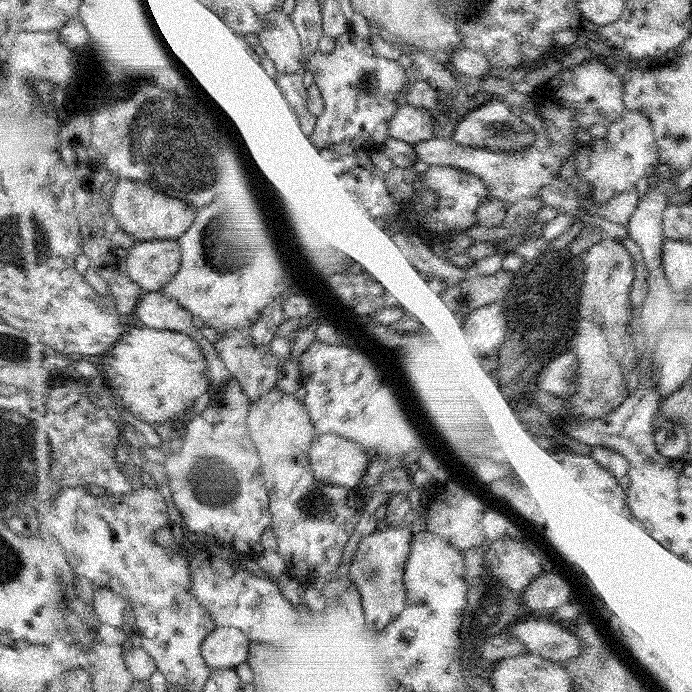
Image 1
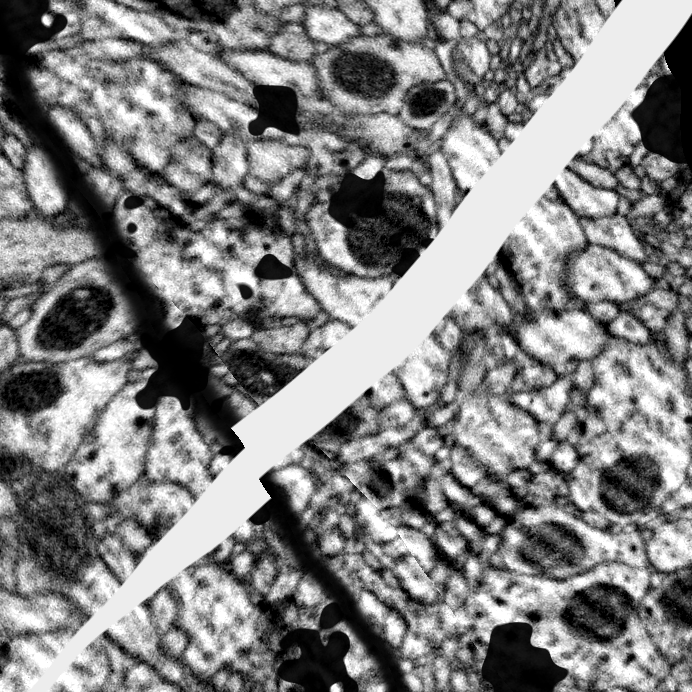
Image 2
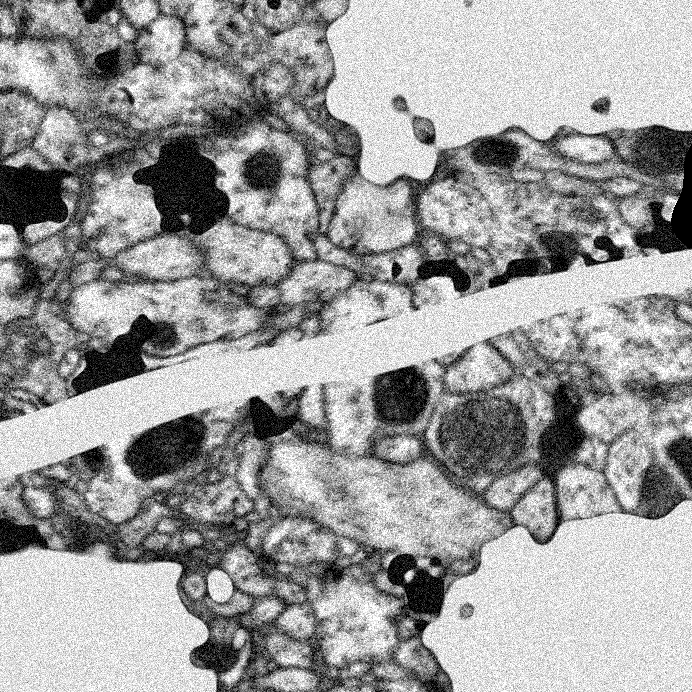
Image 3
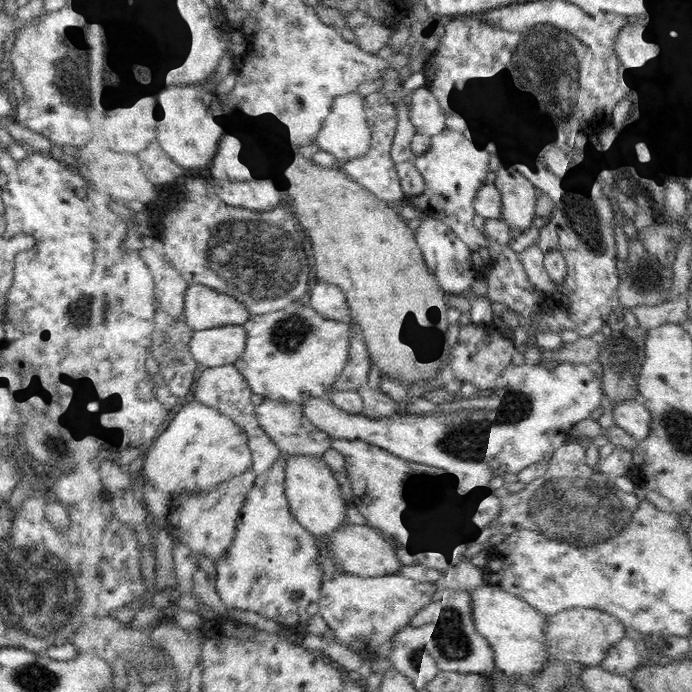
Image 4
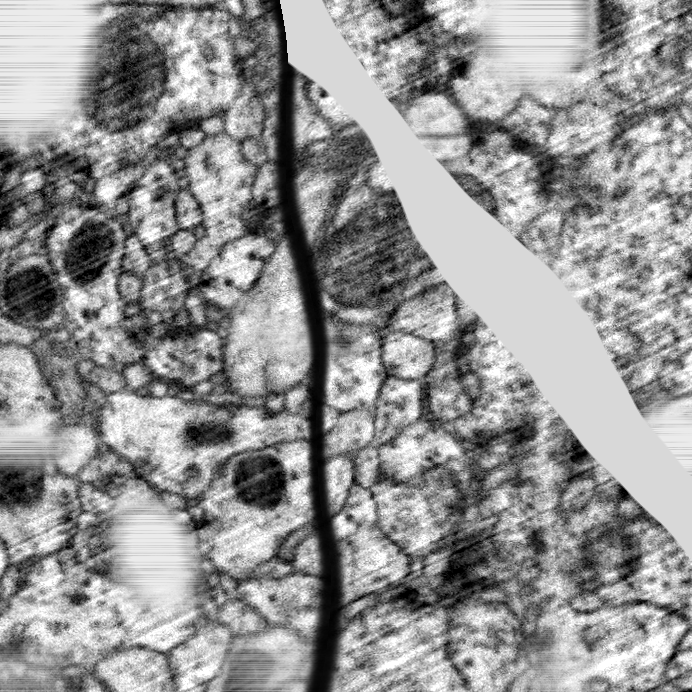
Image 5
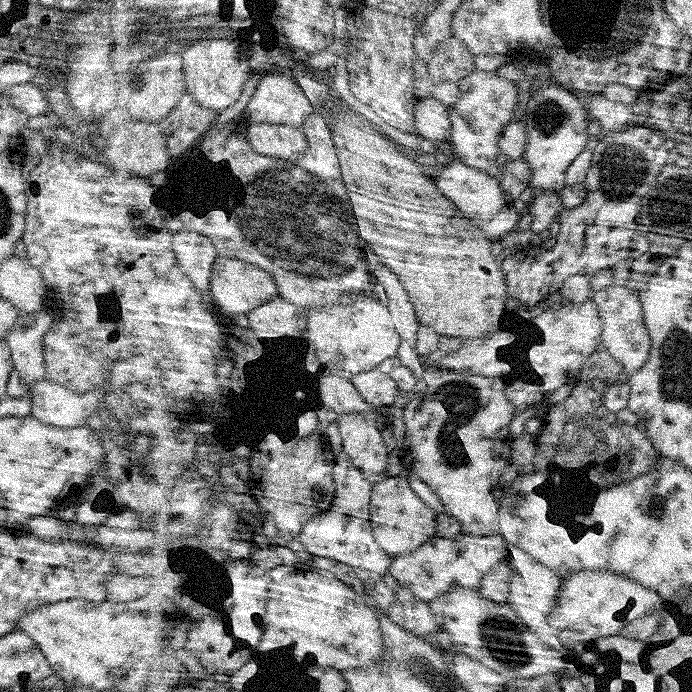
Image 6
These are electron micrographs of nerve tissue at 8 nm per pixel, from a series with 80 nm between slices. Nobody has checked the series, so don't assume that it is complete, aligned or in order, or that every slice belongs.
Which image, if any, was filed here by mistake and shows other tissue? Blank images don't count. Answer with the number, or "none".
2

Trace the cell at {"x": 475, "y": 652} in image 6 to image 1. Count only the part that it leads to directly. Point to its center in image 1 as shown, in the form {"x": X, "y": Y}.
{"x": 380, "y": 563}

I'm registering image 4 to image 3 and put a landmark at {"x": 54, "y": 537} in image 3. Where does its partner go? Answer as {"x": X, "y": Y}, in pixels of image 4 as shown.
{"x": 647, "y": 389}

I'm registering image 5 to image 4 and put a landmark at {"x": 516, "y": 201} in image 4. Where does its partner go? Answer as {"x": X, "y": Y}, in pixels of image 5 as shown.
{"x": 155, "y": 205}

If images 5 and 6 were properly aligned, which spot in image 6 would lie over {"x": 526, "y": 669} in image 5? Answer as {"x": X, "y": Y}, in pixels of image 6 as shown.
{"x": 188, "y": 649}

